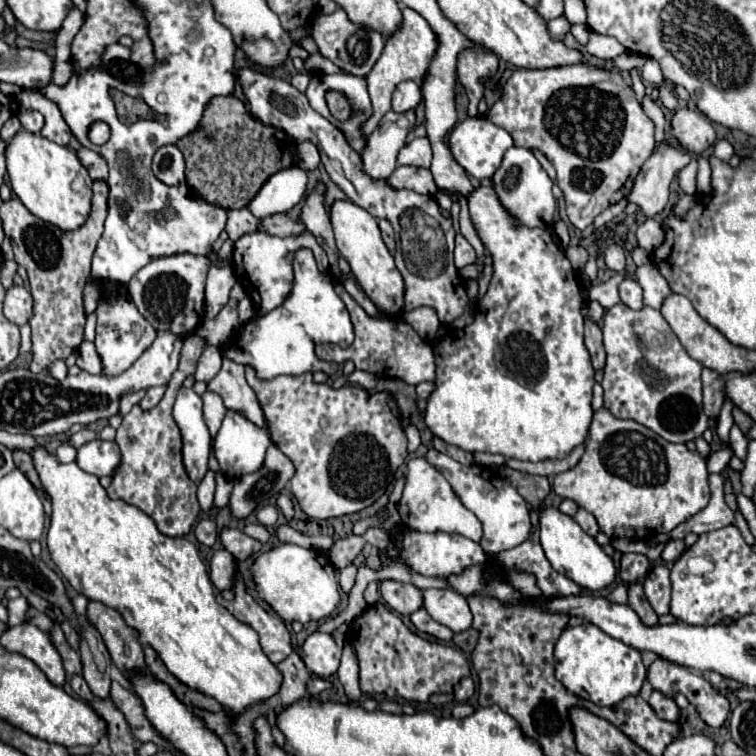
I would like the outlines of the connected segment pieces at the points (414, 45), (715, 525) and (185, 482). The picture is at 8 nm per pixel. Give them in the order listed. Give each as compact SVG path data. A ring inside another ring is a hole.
M404 7L402 15L404 15L402 27L386 41L386 47L384 47L380 59L376 61L374 69L366 77L374 113L370 115L370 119L360 123L360 131L364 135L370 135L374 131L374 127L378 127L382 115L386 115L390 111L390 97L392 97L392 91L396 89L396 85L402 81L420 79L428 71L428 67L438 51L438 35L434 35L434 29L426 23L426 19L422 19L422 15L418 15L418 11L414 11L410 7Z
M710 475L708 481L710 481L710 491L712 491L710 503L698 515L690 517L688 521L678 525L668 535L654 537L656 543L668 541L668 539L684 539L688 533L702 535L706 531L714 531L714 529L722 529L722 527L728 527L728 525L736 525L734 511L724 501L724 477L722 475Z
M196 335L188 337L182 349L180 367L172 375L162 401L150 411L144 411L140 409L140 405L134 405L132 411L122 417L116 435L122 459L112 477L110 487L106 489L110 499L122 499L124 503L138 507L148 517L152 517L158 531L168 537L184 537L186 533L190 533L200 513L200 505L196 499L196 485L186 475L182 463L182 435L172 419L172 405L182 381L194 373L196 361L202 351L204 351L204 341Z

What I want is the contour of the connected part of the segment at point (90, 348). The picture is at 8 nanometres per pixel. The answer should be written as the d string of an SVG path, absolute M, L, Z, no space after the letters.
M84 341L84 343L80 345L80 349L78 349L78 361L76 361L76 365L78 365L80 369L86 369L88 373L102 373L102 361L100 361L100 357L98 357L96 349L94 349L94 343L88 343L88 341Z

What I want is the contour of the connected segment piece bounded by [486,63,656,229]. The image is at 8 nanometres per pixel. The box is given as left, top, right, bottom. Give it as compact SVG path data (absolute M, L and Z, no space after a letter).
M588 63L566 65L566 67L554 67L554 69L540 69L540 71L536 71L536 69L516 69L516 71L512 73L512 77L510 77L510 79L506 81L506 85L504 85L504 95L488 109L486 117L488 117L492 123L504 127L504 129L514 137L514 145L526 147L526 149L540 149L540 151L548 157L548 161L550 161L550 163L554 165L554 169L556 169L556 183L558 183L558 187L562 189L564 199L566 199L566 213L568 213L568 219L570 219L570 223L572 223L574 227L578 227L578 229L586 229L586 227L594 221L594 217L600 215L608 205L612 205L612 203L624 199L624 197L630 193L630 187L634 185L634 179L636 179L636 175L638 175L642 163L652 155L654 145L656 145L656 143L654 143L654 123L652 123L652 119L642 111L642 107L640 107L640 103L638 103L634 91L632 91L630 85L624 81L624 77L620 75L620 71L618 71L618 69L598 67L598 65L588 65Z

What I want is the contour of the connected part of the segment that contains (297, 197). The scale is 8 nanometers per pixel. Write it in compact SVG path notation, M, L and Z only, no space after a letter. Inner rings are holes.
M288 167L286 171L274 173L258 191L258 195L250 201L248 209L256 217L266 217L262 213L262 205L266 203L300 203L306 191L306 171L300 167Z

